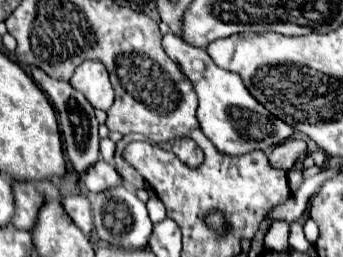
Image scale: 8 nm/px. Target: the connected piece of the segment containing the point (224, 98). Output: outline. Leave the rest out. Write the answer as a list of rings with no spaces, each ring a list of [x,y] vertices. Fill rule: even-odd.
[[[167,32],[163,36],[163,50],[193,84],[193,90],[199,100],[197,120],[201,124],[203,134],[217,146],[217,150],[225,154],[245,154],[251,150],[265,152],[293,136],[293,128],[289,128],[285,122],[277,120],[273,114],[261,108],[261,104],[245,90],[241,78],[229,70],[215,66],[215,62],[203,48],[195,48],[183,42],[173,32]]]

